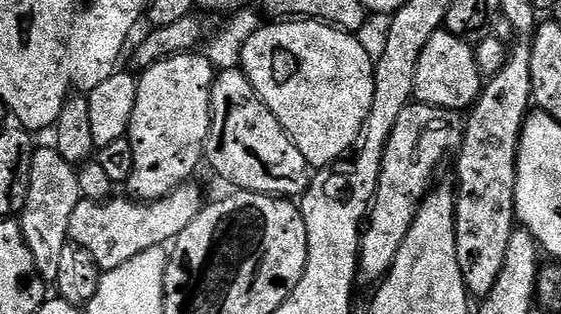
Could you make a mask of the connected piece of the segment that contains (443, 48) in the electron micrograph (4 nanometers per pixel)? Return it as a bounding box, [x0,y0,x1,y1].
[415,29,483,108]

